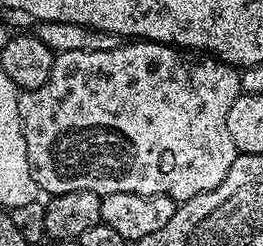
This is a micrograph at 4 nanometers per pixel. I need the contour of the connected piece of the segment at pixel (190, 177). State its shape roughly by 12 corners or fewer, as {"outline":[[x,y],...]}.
{"outline":[[61,51],[18,113],[36,183],[218,189],[240,71]]}

